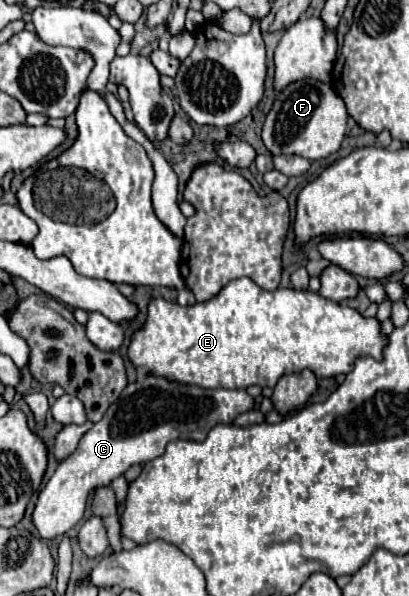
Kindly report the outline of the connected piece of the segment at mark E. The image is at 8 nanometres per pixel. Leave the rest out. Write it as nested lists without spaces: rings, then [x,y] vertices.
[[[238,278],[228,282],[216,298],[190,308],[154,298],[148,304],[146,326],[132,336],[128,358],[134,366],[146,366],[154,376],[164,376],[180,384],[196,384],[200,388],[248,388],[258,384],[274,388],[284,374],[304,368],[312,370],[316,378],[348,374],[354,368],[354,360],[362,354],[382,360],[382,348],[386,344],[388,336],[382,336],[380,322],[376,318],[364,318],[356,308],[340,306],[310,290],[276,288],[268,292],[258,288],[250,278]]]

